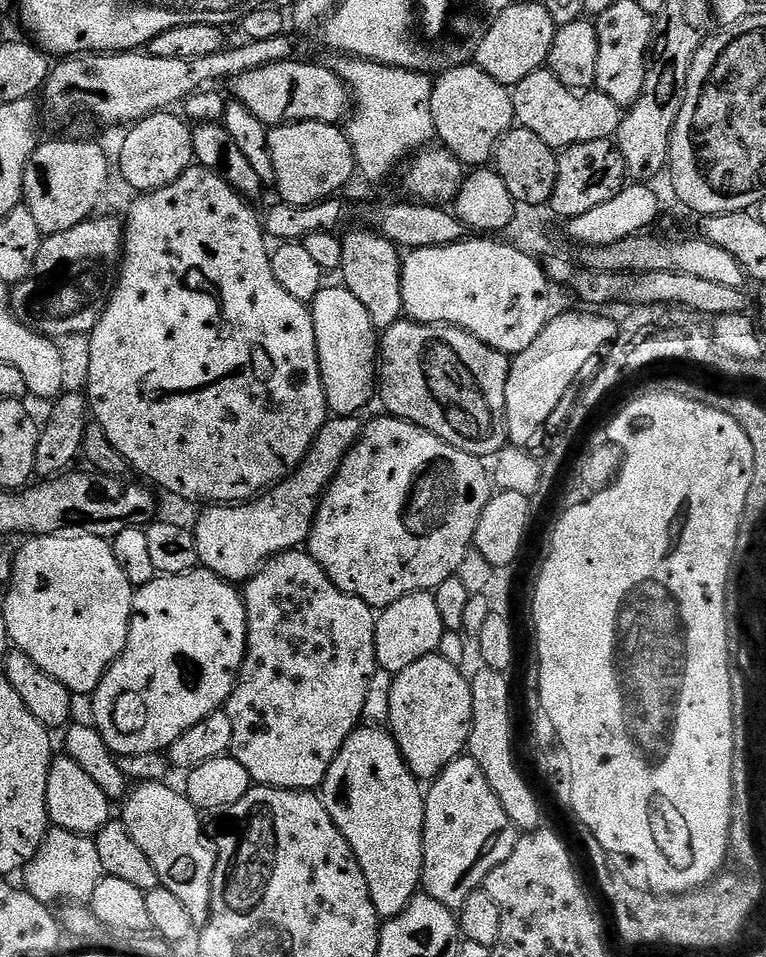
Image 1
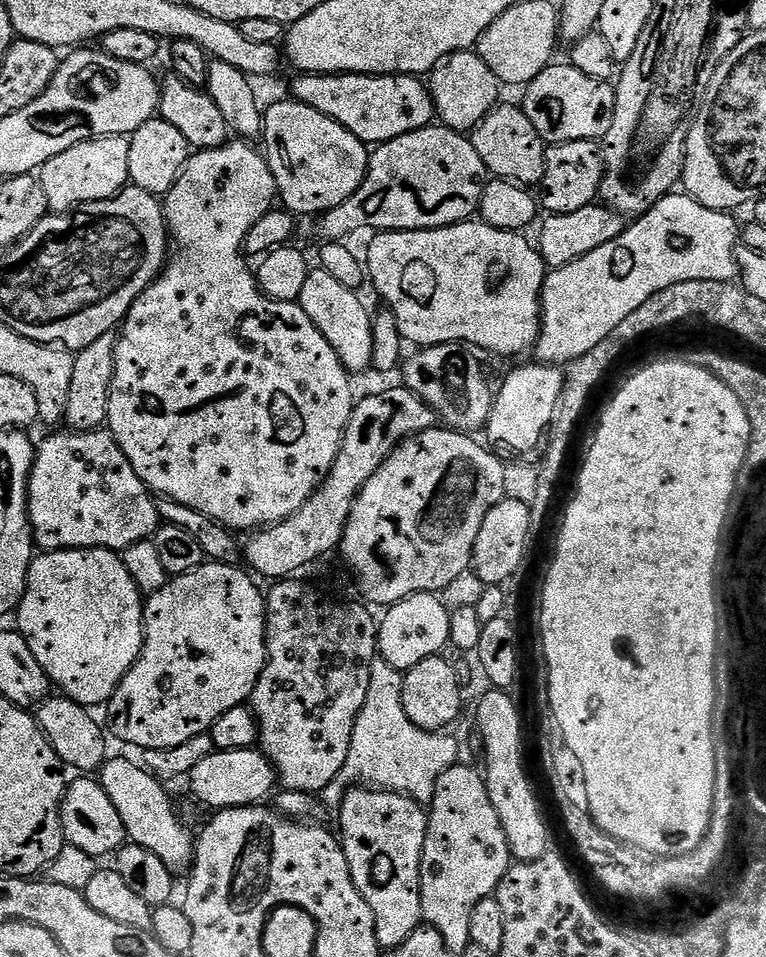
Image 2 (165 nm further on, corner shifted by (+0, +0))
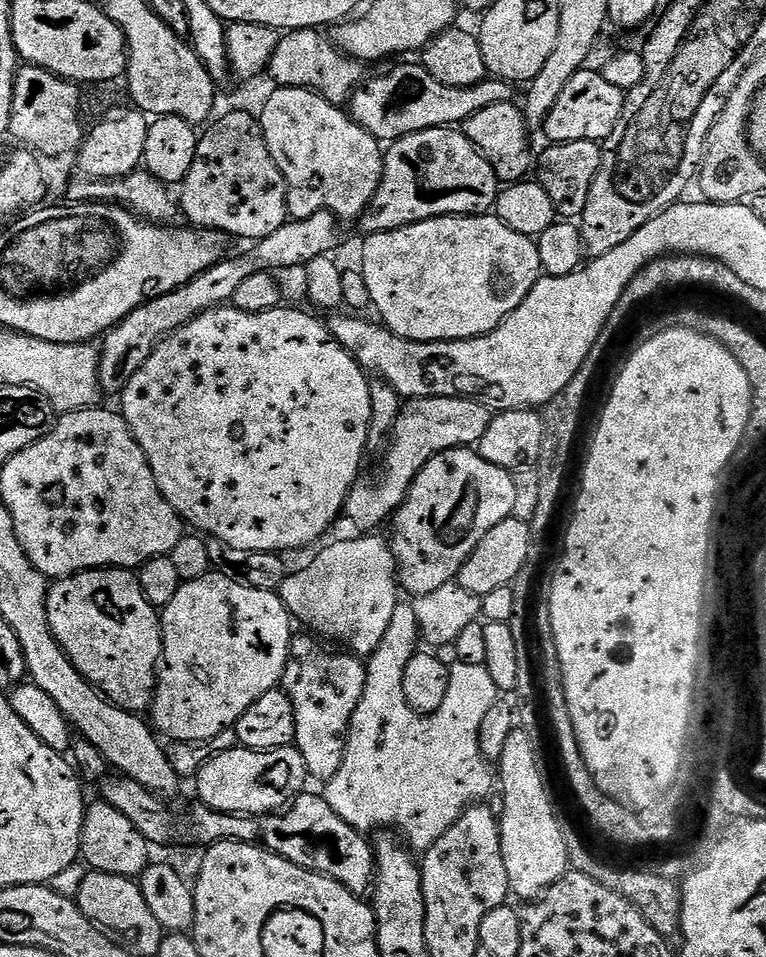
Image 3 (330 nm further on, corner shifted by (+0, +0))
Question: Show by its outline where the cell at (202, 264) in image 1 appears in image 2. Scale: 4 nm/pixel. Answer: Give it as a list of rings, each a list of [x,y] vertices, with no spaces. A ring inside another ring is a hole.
[[[229,142],[221,148],[193,151],[188,157],[184,172],[176,179],[176,185],[163,197],[164,221],[168,224],[168,235],[171,243],[175,247],[177,244],[180,249],[177,252],[175,249],[173,261],[136,299],[134,306],[130,306],[119,329],[106,428],[112,433],[118,446],[122,446],[122,454],[130,458],[130,466],[134,466],[138,478],[142,478],[144,485],[157,497],[182,502],[182,506],[190,506],[190,510],[198,510],[198,514],[206,514],[206,518],[217,520],[226,528],[263,530],[302,510],[302,506],[306,506],[308,500],[323,487],[324,480],[338,458],[340,447],[344,444],[344,431],[354,407],[353,377],[342,366],[338,354],[334,354],[334,346],[330,346],[330,342],[322,338],[322,330],[318,330],[318,326],[310,322],[306,310],[302,310],[296,302],[270,299],[265,292],[260,291],[260,286],[256,283],[256,273],[250,264],[248,268],[249,261],[242,255],[244,239],[246,234],[250,234],[258,218],[273,211],[278,193],[274,174],[263,151],[256,149],[255,152],[253,145],[248,142],[236,143],[240,144]]]

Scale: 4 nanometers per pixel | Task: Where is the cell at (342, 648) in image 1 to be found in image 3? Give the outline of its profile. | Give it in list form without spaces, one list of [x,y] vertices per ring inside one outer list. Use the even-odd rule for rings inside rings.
[[[308,634],[303,635],[297,635],[293,639],[284,671],[282,691],[288,695],[294,706],[294,747],[306,762],[309,777],[313,781],[327,782],[335,778],[342,766],[344,745],[348,743],[348,727],[364,693],[368,669],[361,657],[344,650],[333,650],[319,639]]]

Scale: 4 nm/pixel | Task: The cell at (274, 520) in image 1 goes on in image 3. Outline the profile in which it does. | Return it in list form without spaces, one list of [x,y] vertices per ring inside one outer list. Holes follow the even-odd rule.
[[[463,396],[454,398],[422,398],[408,400],[398,414],[392,427],[390,443],[387,445],[388,469],[384,472],[380,484],[356,483],[344,503],[343,515],[359,531],[371,533],[380,523],[387,521],[395,513],[402,501],[408,497],[412,488],[412,479],[424,469],[432,456],[451,448],[472,448],[479,445],[482,434],[490,426],[493,412],[482,406],[477,400]]]

